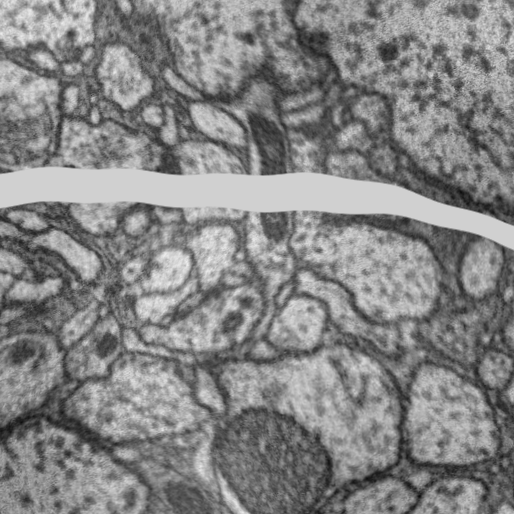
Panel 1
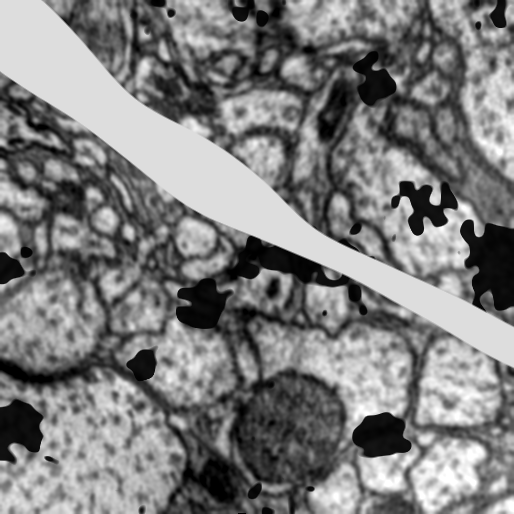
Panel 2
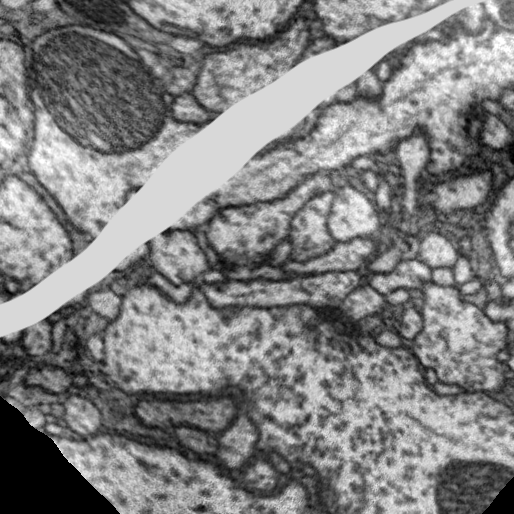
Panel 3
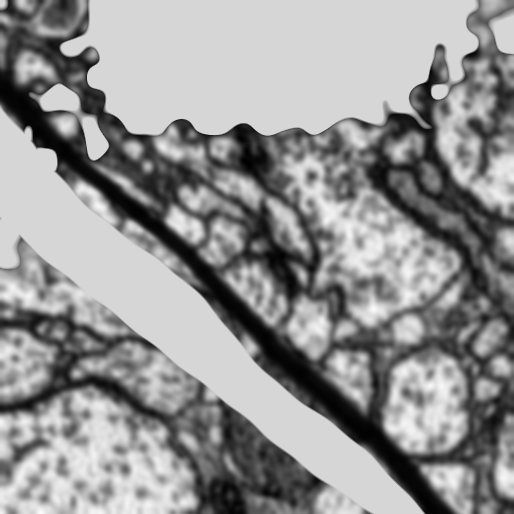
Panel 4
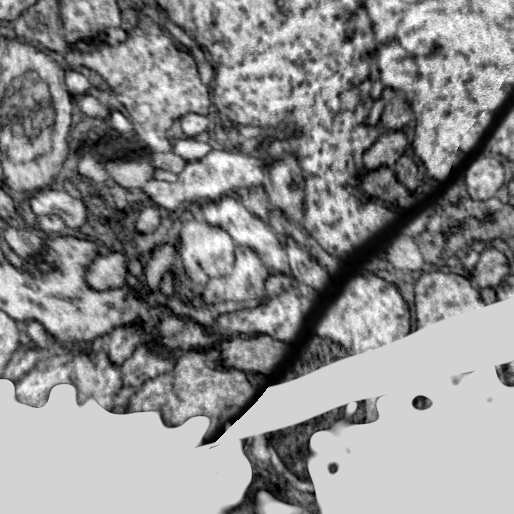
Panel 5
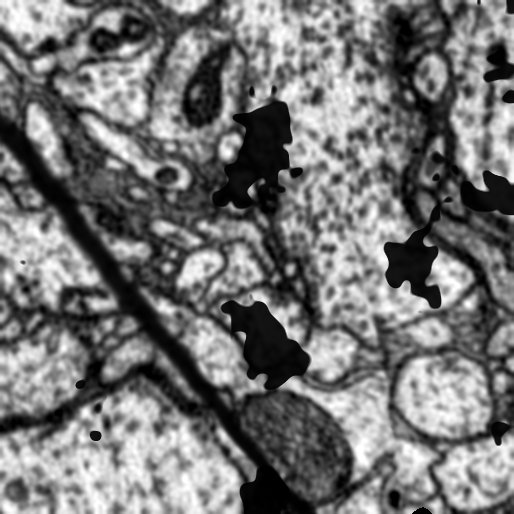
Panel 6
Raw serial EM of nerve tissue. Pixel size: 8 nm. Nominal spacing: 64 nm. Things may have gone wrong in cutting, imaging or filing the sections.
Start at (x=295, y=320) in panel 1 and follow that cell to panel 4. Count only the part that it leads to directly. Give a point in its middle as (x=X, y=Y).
(x=309, y=330)

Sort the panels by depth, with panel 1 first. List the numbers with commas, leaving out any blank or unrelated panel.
1, 2, 5, 3, 4, 6

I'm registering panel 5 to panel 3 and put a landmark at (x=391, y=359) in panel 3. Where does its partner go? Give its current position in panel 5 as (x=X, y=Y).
(x=238, y=108)

